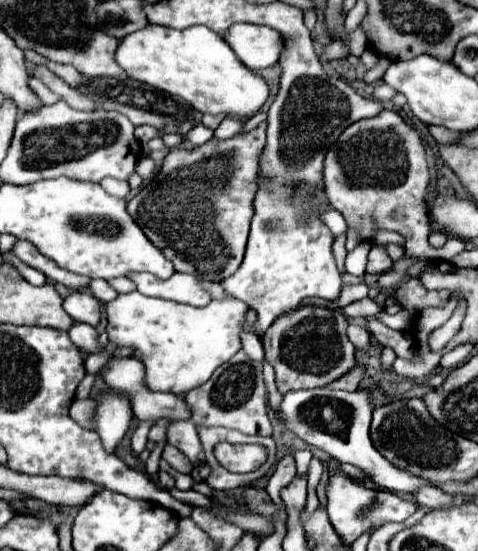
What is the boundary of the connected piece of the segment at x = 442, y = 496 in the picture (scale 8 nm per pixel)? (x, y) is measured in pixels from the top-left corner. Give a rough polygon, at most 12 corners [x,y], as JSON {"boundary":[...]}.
{"boundary":[[432,486],[414,494],[416,504],[450,508],[454,496]]}

